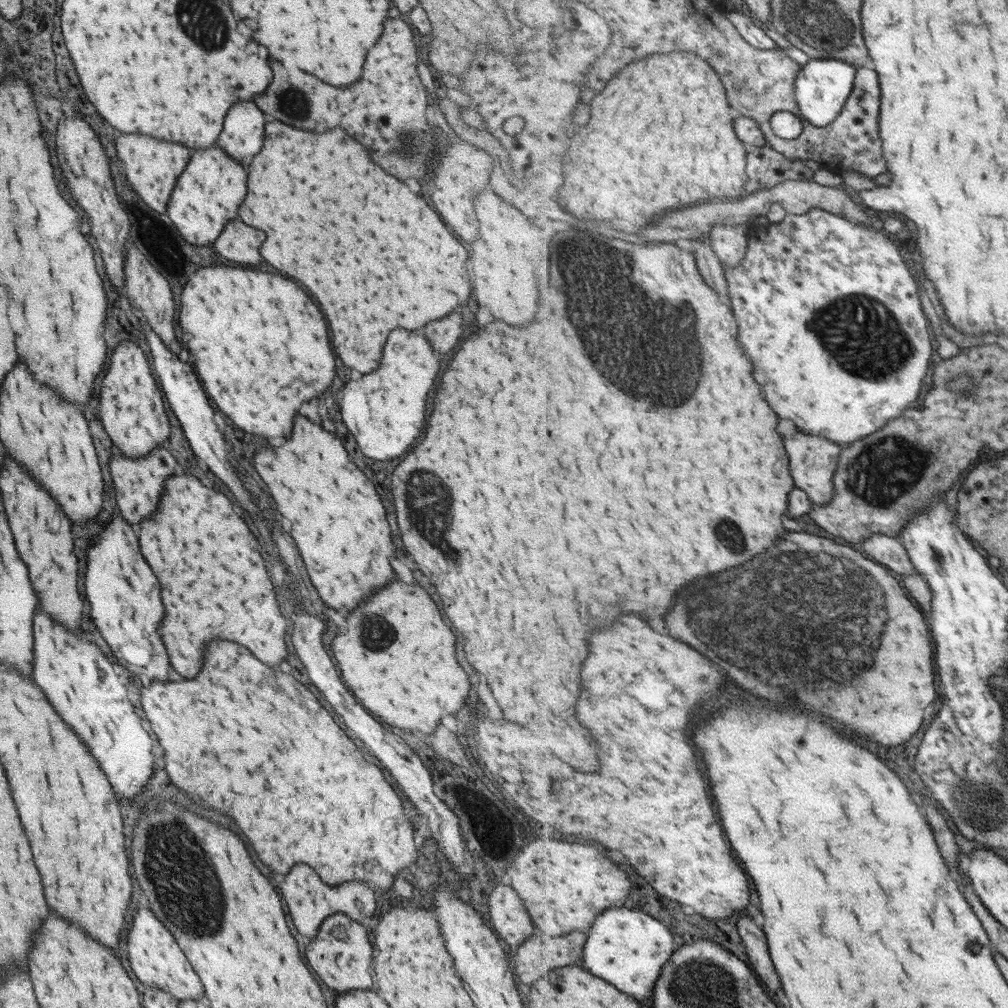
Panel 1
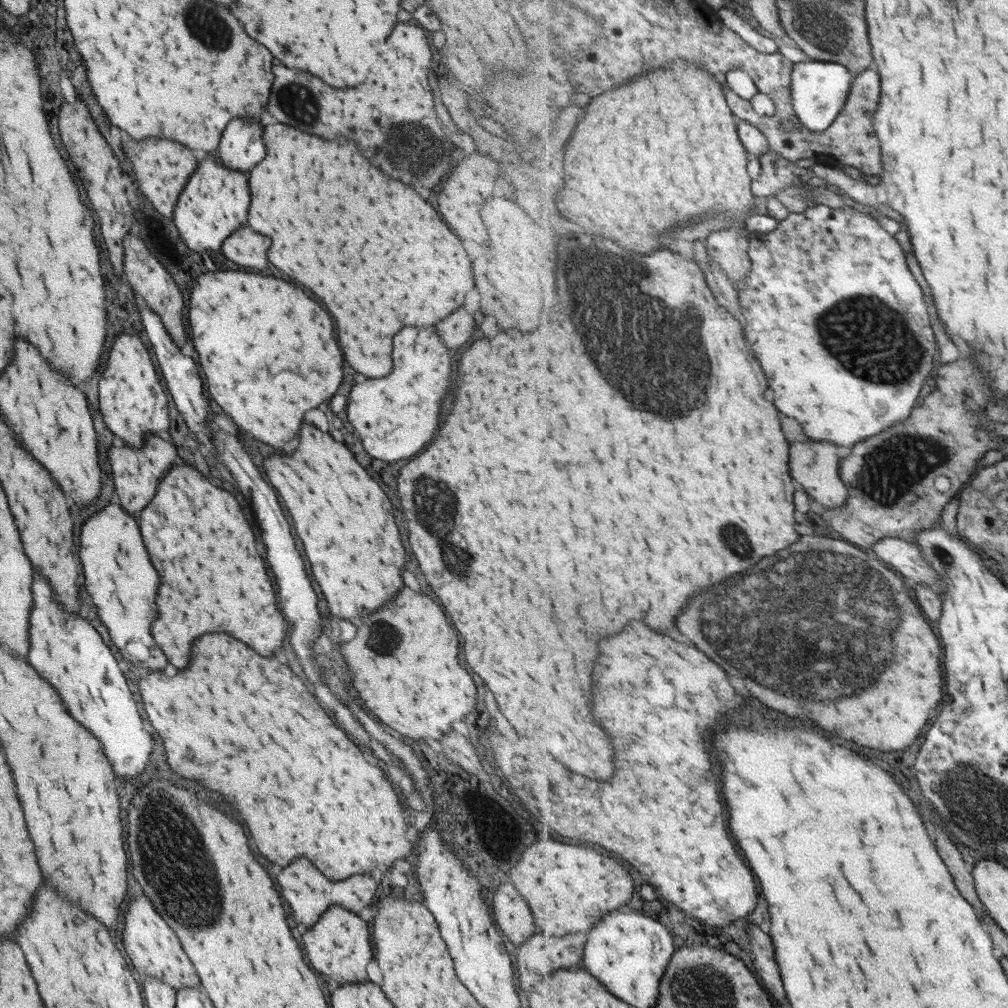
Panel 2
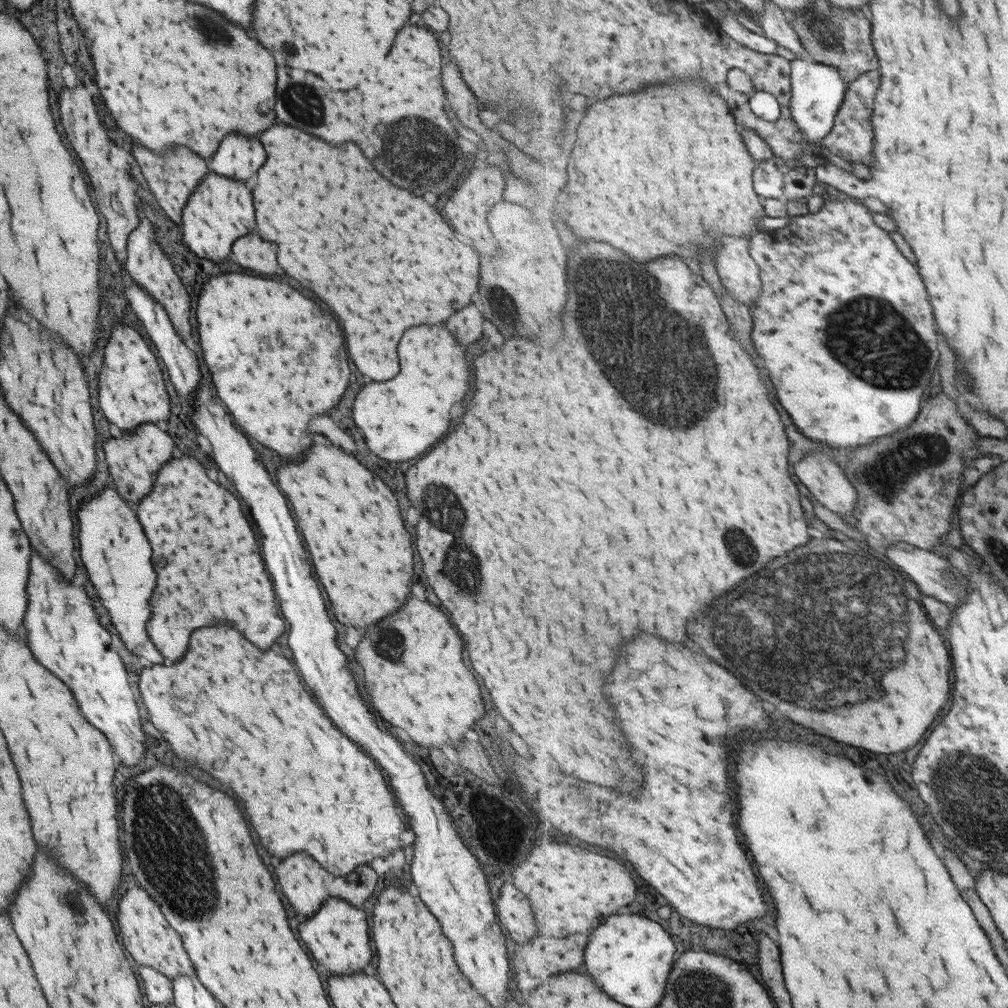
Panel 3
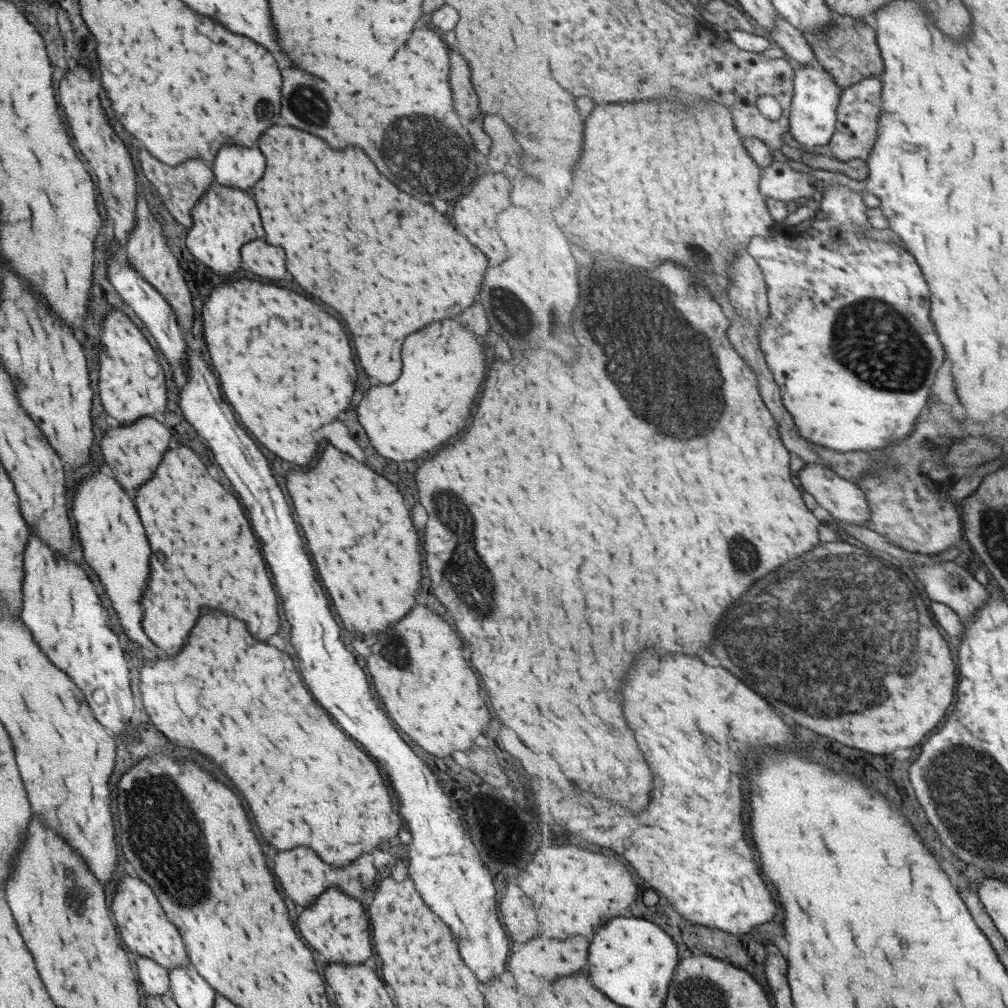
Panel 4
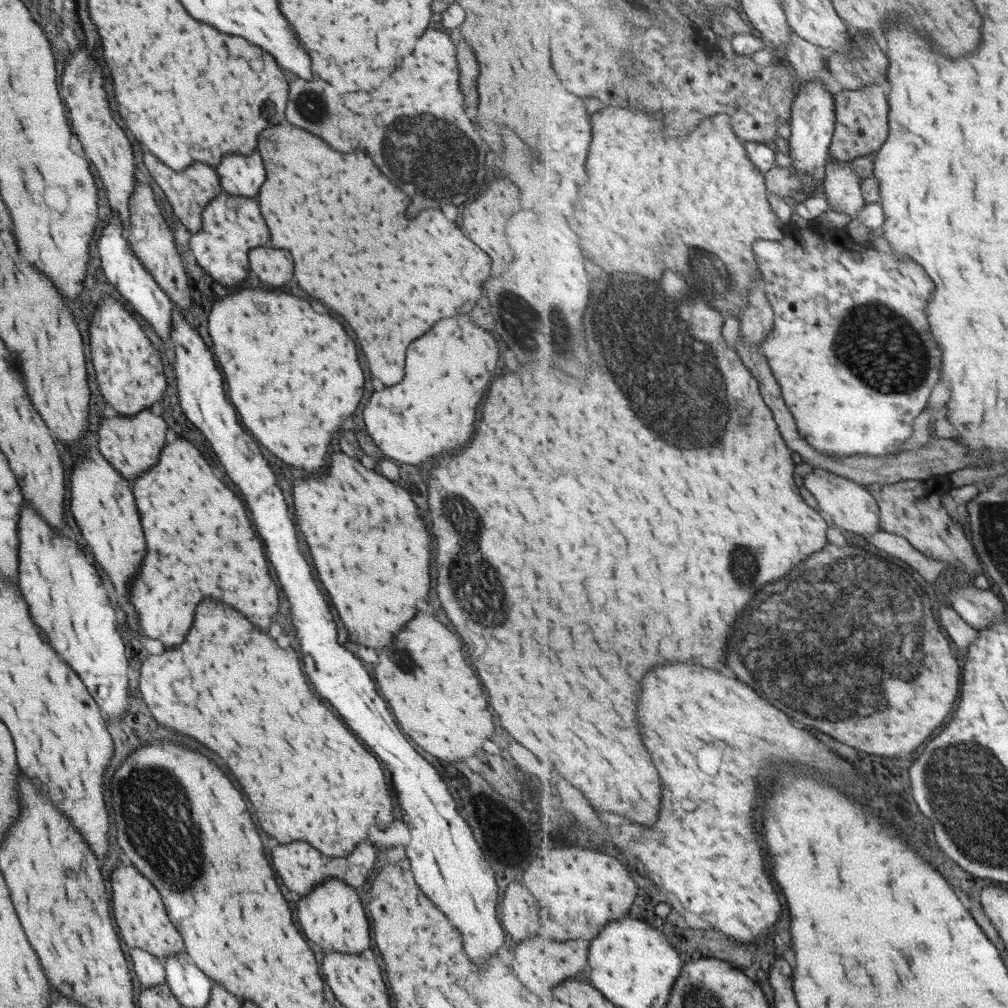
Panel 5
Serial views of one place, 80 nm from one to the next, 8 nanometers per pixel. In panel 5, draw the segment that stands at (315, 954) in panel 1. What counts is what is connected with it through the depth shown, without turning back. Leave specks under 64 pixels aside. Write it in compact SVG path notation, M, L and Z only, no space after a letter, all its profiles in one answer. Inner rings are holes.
M326 878L297 902L297 922L307 940L317 944L323 954L360 954L369 946L369 924L359 903L358 890L336 878Z

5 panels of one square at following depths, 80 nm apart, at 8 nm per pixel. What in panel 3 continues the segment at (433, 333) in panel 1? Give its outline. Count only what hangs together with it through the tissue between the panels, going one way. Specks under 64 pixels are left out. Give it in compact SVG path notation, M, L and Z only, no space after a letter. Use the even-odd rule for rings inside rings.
M469 304L469 306L457 310L455 314L451 314L445 322L445 328L449 332L453 332L453 336L461 344L471 344L473 340L477 340L481 336L481 322L483 322L481 314L477 312L477 308L473 304Z

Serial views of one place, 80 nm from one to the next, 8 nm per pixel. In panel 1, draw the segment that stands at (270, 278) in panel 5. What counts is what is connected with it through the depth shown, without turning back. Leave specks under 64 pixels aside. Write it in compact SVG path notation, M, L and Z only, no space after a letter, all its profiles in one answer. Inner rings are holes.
M226 220L211 247L219 256L227 260L239 264L257 264L261 262L261 256L257 254L261 240L263 240L263 232L257 232L237 220Z

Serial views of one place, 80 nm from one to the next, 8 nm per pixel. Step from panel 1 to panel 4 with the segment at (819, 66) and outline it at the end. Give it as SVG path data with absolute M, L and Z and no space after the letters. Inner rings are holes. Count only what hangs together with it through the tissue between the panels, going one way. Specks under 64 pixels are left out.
M801 65L800 67L795 66L795 70L795 92L790 115L792 128L790 132L793 138L804 147L803 152L816 155L817 146L828 145L833 135L836 134L837 108L840 107L840 96L843 88L825 68L819 70L811 65Z

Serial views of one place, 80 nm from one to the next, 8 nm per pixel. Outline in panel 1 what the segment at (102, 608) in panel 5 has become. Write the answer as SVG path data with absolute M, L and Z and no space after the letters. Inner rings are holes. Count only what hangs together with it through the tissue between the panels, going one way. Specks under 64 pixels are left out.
M38 602L32 616L33 635L33 680L45 692L47 702L53 706L57 716L79 736L79 740L87 748L103 771L112 793L121 800L133 800L139 796L143 786L147 784L153 772L153 755L151 755L151 739L141 727L141 718L133 711L131 701L127 698L127 690L117 679L111 664L95 643L84 637L80 630L68 630L54 622L40 609Z

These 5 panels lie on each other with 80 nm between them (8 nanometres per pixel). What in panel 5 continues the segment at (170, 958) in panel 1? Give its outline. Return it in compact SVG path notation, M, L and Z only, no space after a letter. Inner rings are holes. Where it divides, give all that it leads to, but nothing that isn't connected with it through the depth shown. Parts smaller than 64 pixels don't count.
M115 866L110 875L111 912L121 934L123 942L128 948L144 950L158 959L163 960L168 954L182 954L184 946L182 938L170 923L162 905L159 893L145 880L137 870L127 870L127 866Z

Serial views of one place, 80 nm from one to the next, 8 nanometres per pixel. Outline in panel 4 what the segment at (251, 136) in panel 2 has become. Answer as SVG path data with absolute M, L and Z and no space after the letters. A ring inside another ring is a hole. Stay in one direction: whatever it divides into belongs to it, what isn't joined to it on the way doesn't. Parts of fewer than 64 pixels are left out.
M227 144L217 150L210 169L217 183L249 192L249 188L261 178L263 166L265 158L259 148Z

